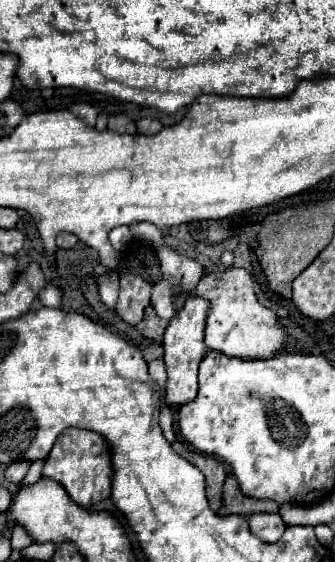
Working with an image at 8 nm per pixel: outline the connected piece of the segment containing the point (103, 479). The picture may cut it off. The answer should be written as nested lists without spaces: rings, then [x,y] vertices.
[[[66,429],[58,437],[58,441],[52,447],[50,455],[46,457],[42,477],[60,483],[66,489],[68,497],[76,505],[80,505],[80,507],[96,505],[102,499],[110,497],[110,489],[112,489],[110,449],[108,449],[106,441],[98,433],[84,431],[84,429]]]

